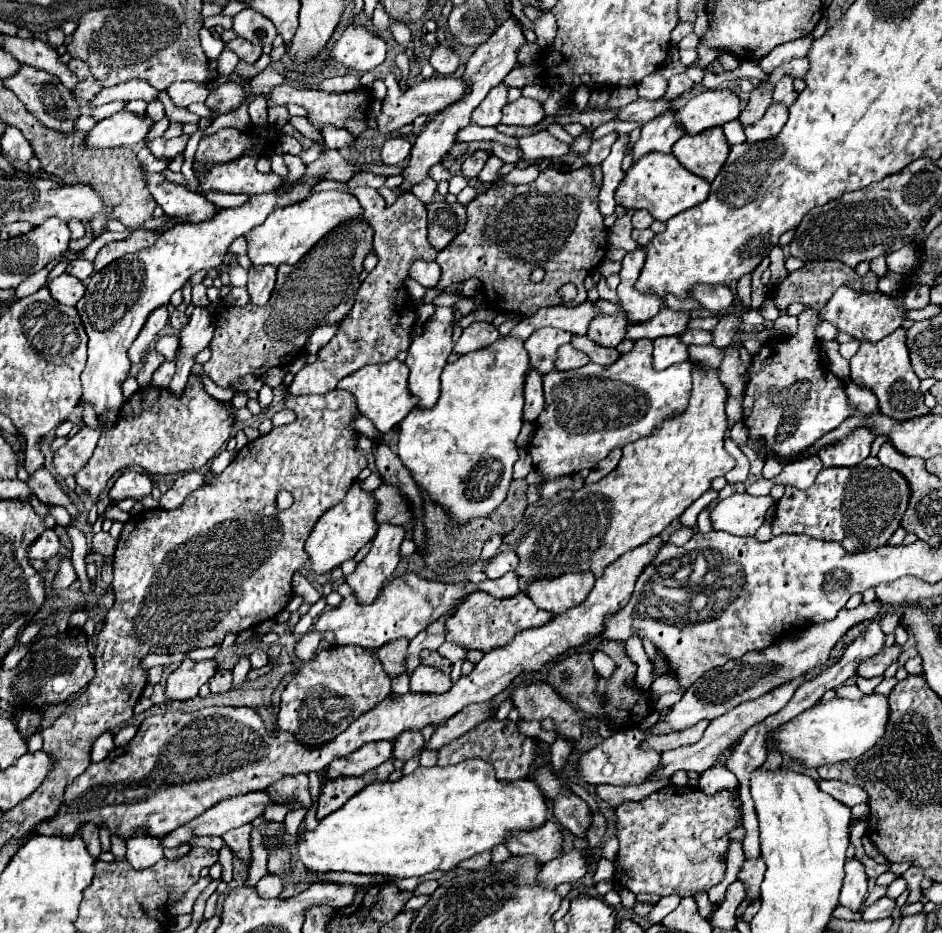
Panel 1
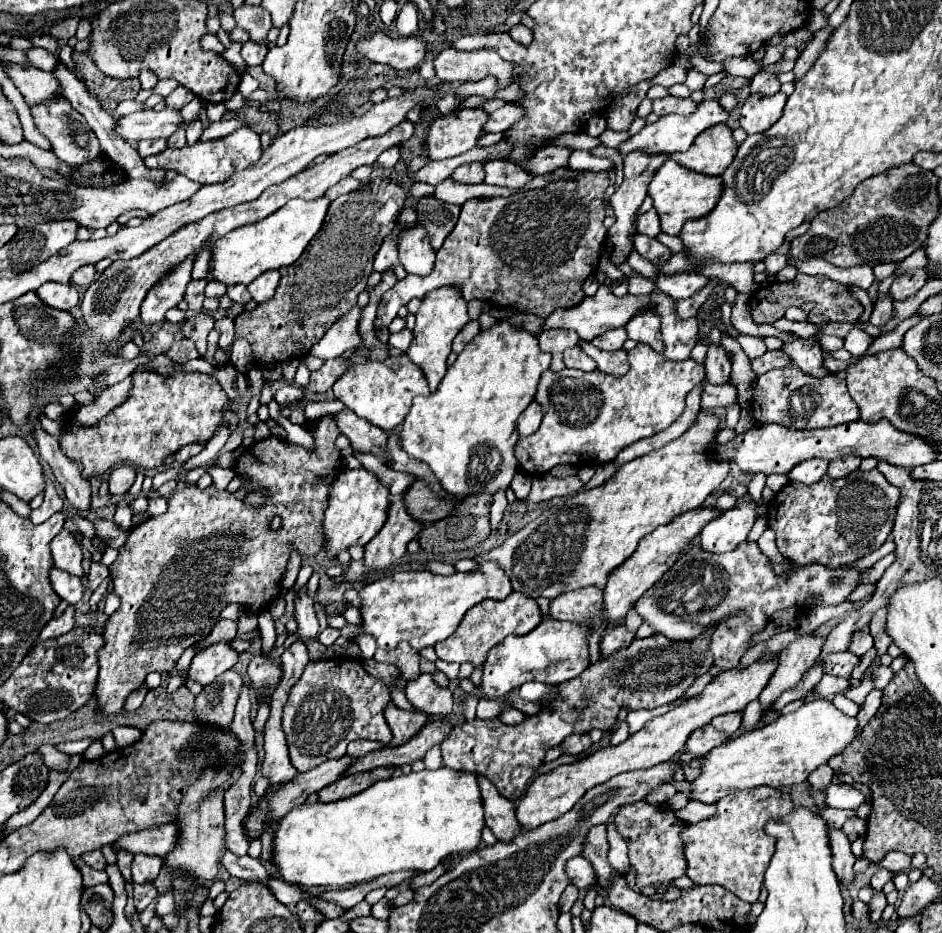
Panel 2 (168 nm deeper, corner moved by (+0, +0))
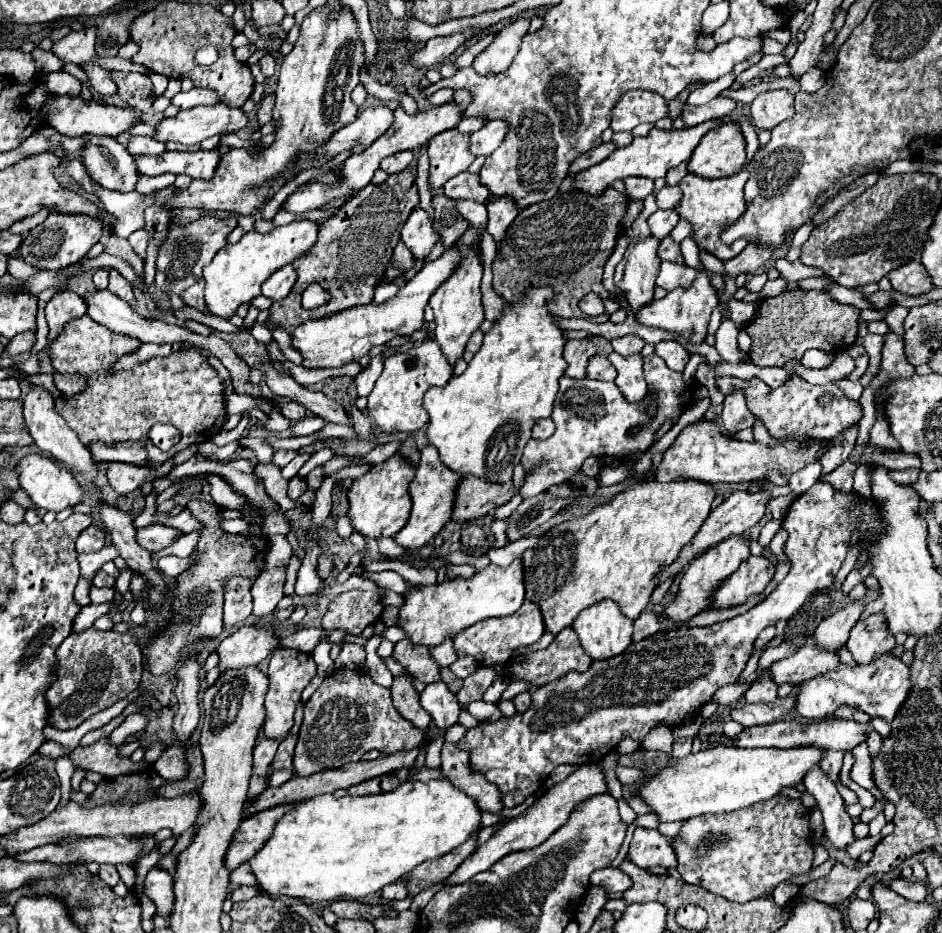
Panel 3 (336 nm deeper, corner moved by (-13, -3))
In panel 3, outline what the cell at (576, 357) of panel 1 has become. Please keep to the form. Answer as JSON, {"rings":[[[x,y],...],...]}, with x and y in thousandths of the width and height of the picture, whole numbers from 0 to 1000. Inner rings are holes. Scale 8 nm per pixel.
{"rings":[[[631,380],[631,383],[624,387],[622,404],[626,404],[626,406],[635,406],[635,408],[652,408],[652,404],[654,404],[654,395],[650,393],[650,389],[645,389],[643,383],[639,383],[639,380]]]}

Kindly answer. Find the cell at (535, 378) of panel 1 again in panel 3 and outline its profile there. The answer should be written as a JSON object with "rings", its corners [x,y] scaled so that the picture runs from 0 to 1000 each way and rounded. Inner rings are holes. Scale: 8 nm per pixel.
{"rings":[[[584,447],[571,449],[569,456],[565,458],[565,468],[567,471],[582,471],[588,464],[588,451]]]}

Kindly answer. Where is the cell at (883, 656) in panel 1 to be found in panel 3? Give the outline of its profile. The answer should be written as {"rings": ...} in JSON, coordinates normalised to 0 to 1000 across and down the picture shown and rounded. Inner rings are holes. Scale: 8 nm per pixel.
{"rings":[[[858,683],[854,693],[849,693],[845,702],[824,708],[817,715],[817,721],[826,734],[828,732],[845,734],[845,732],[864,728],[868,723],[875,723],[879,719],[885,719],[887,715],[892,715],[892,704],[881,698],[870,698],[864,685]]]}

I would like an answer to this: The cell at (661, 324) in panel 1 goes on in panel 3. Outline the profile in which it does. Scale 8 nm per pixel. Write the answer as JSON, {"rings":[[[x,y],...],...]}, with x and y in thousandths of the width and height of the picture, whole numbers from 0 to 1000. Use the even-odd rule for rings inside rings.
{"rings":[[[792,265],[783,275],[775,278],[769,282],[769,299],[777,297],[781,299],[786,293],[803,293],[815,278],[817,278],[817,269],[803,269],[803,265]]]}

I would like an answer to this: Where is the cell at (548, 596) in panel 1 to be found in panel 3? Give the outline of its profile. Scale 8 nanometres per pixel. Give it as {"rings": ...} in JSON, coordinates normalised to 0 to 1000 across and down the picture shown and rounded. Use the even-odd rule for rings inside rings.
{"rings":[[[639,642],[628,651],[622,651],[609,663],[607,672],[614,678],[620,698],[628,706],[654,704],[671,685],[671,666],[650,642]]]}

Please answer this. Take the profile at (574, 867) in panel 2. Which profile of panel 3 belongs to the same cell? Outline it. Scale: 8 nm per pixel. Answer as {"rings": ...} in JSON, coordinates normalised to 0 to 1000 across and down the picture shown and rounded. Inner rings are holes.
{"rings":[[[645,929],[645,931],[635,931],[626,938],[626,949],[635,949],[641,951],[643,957],[660,957],[665,955],[671,946],[667,942],[667,938],[660,938],[658,931]]]}

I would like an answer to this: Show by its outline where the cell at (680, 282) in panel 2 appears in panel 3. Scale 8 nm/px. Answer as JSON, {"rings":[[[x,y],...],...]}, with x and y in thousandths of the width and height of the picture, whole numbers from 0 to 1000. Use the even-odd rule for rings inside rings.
{"rings":[[[703,280],[703,282],[701,282],[701,293],[699,293],[696,305],[705,308],[707,312],[715,312],[715,310],[720,310],[720,308],[730,310],[730,308],[737,303],[739,295],[741,295],[741,290],[735,288],[735,286],[730,286],[730,284]]]}

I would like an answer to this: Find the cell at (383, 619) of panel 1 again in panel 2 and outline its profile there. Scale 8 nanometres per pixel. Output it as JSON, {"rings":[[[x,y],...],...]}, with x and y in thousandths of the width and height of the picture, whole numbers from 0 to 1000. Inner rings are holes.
{"rings":[[[508,602],[508,607],[500,613],[483,613],[479,617],[464,617],[458,613],[421,613],[417,617],[409,617],[402,620],[398,624],[392,624],[385,628],[385,632],[381,635],[383,643],[385,643],[385,675],[396,682],[400,686],[400,692],[407,697],[417,697],[424,688],[434,688],[436,695],[441,697],[449,697],[455,695],[472,684],[477,684],[489,662],[496,658],[498,652],[502,652],[504,647],[521,641],[521,643],[536,643],[542,637],[542,626],[540,626],[540,617],[534,613],[534,609],[525,602]]]}

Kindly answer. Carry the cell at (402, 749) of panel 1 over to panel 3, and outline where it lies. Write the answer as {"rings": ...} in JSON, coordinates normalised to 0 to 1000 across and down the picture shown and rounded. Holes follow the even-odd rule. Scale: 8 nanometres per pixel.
{"rings":[[[425,726],[425,728],[418,728],[416,732],[416,751],[418,751],[418,758],[420,762],[437,773],[439,779],[444,779],[446,783],[454,783],[454,777],[459,775],[459,768],[450,762],[450,758],[446,756],[444,751],[444,741],[439,738],[437,730],[431,728],[431,726]]]}

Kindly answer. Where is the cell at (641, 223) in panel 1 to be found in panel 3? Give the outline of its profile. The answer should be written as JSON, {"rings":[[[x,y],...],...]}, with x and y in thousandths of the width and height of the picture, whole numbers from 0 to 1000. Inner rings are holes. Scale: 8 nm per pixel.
{"rings":[[[699,224],[694,230],[688,233],[688,241],[690,241],[690,248],[696,256],[705,256],[711,252],[711,248],[720,241],[720,230],[718,226],[705,226],[705,224]]]}

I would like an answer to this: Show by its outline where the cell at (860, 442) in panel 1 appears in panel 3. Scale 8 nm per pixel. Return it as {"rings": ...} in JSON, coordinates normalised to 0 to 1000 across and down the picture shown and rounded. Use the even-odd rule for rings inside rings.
{"rings":[[[896,494],[892,501],[887,501],[883,507],[875,509],[873,516],[879,516],[883,522],[887,522],[890,526],[904,526],[907,517],[907,505],[909,505],[909,496],[904,494]]]}

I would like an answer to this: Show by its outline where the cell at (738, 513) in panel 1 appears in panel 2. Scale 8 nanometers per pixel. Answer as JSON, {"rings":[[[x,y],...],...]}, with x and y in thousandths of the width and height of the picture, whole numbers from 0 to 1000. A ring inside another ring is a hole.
{"rings":[[[793,538],[787,542],[780,542],[768,553],[755,557],[744,568],[744,587],[755,594],[768,594],[780,589],[787,581],[791,581],[799,559],[801,559],[801,538]]]}

